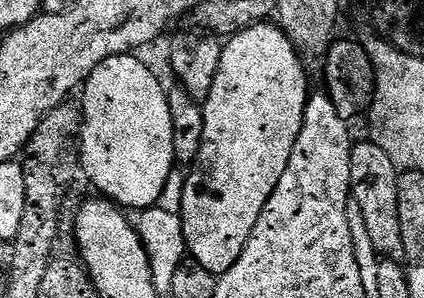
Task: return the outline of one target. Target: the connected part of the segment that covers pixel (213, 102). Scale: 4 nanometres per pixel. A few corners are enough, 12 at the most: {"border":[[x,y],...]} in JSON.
{"border":[[225,41],[180,207],[189,259],[232,270],[300,134],[298,49]]}

